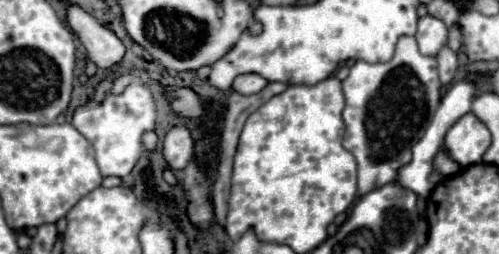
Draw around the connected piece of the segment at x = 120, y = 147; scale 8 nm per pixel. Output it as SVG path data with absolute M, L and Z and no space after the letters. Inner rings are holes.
M134 82L122 94L106 92L102 102L90 98L84 106L76 108L76 112L72 116L72 126L94 146L100 174L102 176L120 176L120 178L124 178L132 172L132 168L136 166L136 162L140 160L140 156L144 152L144 144L142 144L144 132L150 132L156 126L156 98L154 98L152 90L146 84L136 84Z

